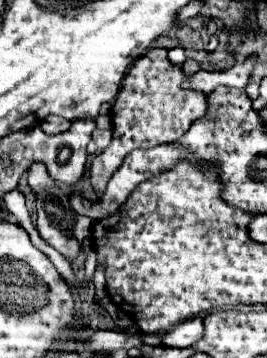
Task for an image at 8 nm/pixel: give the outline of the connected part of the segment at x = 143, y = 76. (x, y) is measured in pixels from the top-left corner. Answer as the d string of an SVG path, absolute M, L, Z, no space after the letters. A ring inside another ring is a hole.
M155 48L147 56L134 62L109 112L113 122L113 140L101 154L93 158L89 168L91 184L99 196L103 194L109 176L121 166L123 158L133 148L153 148L173 142L189 130L189 124L193 124L193 120L199 120L205 114L205 94L183 90L179 86L183 80L187 80L187 76L183 74L181 66L173 66L167 60L167 50L163 48Z

